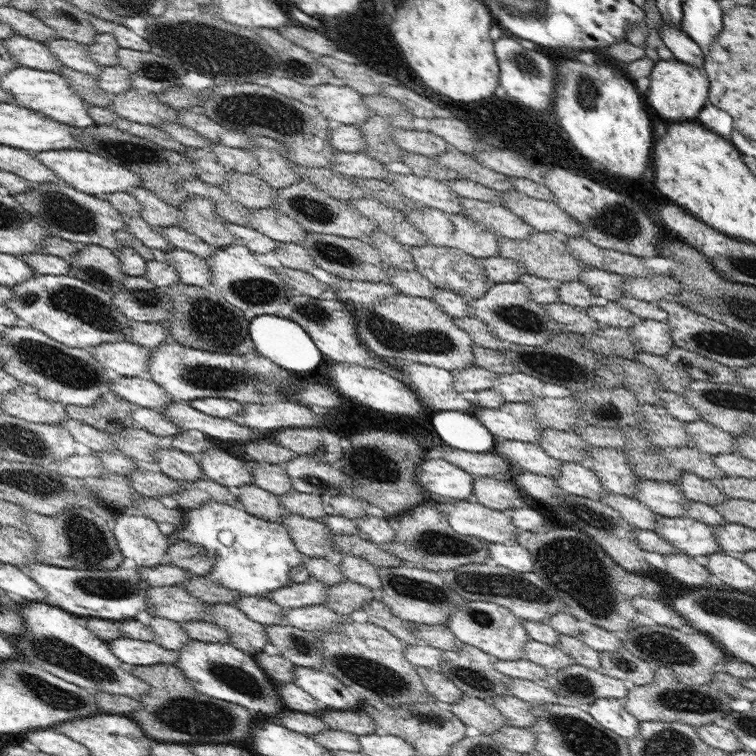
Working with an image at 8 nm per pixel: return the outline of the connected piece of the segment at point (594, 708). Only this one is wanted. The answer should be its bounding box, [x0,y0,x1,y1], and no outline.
[586,698,639,740]

